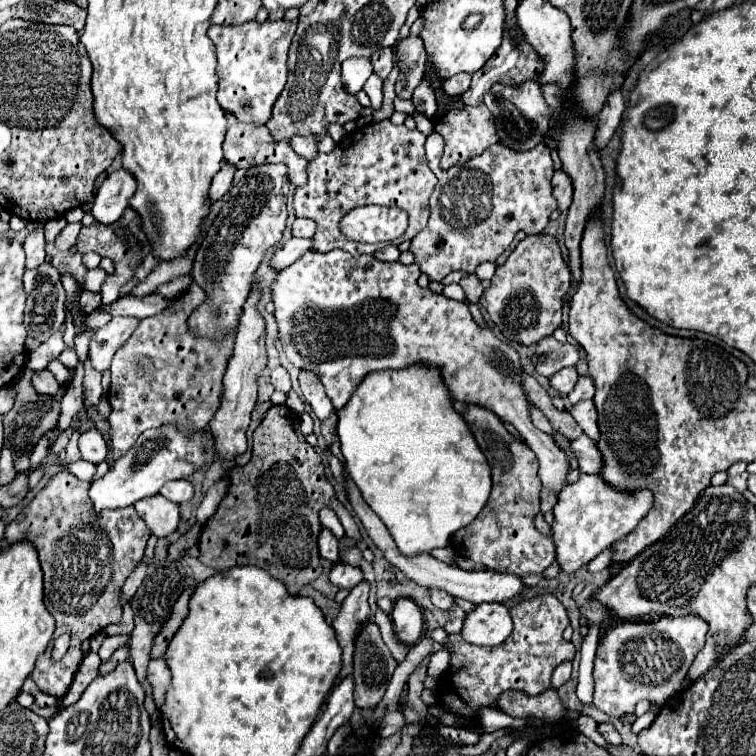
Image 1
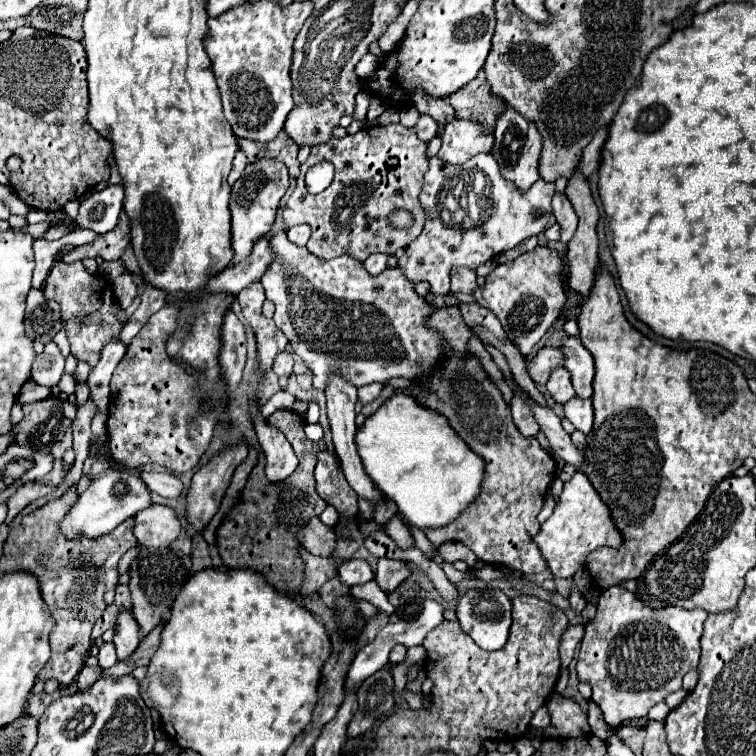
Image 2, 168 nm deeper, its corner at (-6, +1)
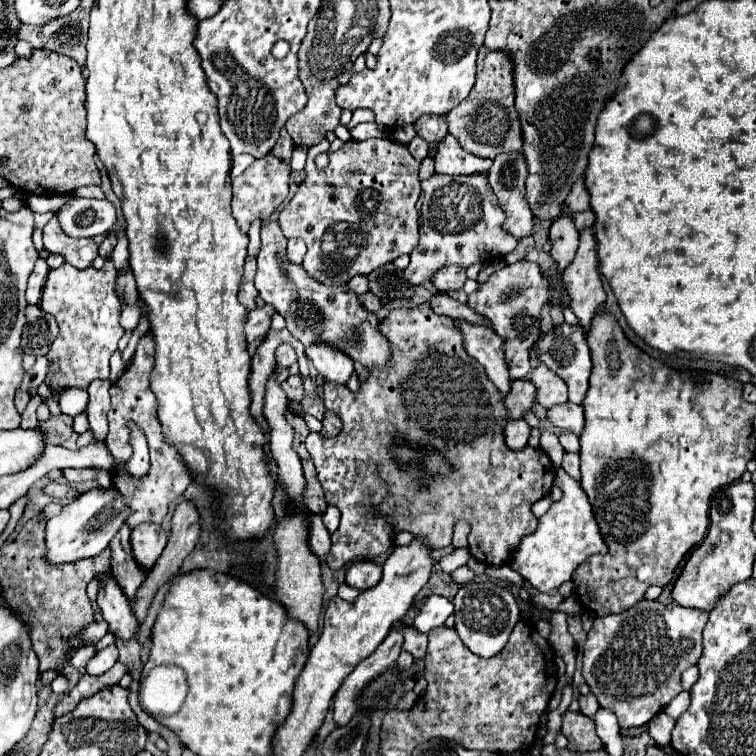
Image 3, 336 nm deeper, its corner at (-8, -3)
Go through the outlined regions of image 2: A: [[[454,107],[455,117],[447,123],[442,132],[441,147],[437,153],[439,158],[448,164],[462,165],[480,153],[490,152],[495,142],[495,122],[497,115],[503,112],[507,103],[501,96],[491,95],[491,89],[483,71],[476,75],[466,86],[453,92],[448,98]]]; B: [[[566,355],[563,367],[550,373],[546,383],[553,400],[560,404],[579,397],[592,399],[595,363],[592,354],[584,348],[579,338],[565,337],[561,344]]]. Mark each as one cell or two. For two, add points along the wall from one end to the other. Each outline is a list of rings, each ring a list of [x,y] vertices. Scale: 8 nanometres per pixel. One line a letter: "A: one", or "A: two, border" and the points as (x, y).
A: two, border (456, 116), (480, 121), (494, 129)
B: two, border (563, 366), (570, 374), (571, 383), (577, 396)

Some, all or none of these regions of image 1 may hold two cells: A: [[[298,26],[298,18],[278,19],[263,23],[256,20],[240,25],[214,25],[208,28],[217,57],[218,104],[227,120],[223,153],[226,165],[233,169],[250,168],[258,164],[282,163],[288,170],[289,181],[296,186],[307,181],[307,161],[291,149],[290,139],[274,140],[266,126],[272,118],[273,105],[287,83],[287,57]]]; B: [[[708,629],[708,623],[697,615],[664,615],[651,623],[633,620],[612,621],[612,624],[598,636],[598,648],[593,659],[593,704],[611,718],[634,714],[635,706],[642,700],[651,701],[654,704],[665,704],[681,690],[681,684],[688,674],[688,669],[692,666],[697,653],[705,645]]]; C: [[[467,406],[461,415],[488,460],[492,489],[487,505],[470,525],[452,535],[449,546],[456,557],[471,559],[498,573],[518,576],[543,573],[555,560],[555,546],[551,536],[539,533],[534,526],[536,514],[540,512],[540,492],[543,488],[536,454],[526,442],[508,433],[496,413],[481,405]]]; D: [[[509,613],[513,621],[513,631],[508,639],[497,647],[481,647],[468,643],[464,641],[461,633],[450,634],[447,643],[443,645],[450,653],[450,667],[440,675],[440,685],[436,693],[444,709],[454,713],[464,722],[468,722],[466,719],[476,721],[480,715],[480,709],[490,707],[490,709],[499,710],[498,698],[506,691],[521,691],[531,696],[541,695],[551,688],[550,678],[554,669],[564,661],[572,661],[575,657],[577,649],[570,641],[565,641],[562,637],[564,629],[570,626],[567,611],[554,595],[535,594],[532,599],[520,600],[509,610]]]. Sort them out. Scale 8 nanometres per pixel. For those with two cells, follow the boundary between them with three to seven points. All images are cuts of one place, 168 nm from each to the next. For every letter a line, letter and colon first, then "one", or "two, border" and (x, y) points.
A: two, border (225, 113), (231, 113), (243, 123), (264, 126)
B: one
C: one
D: one

